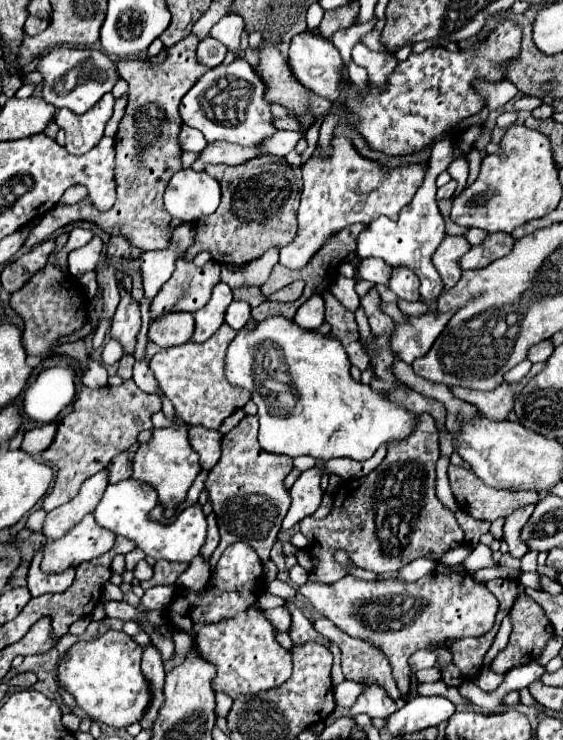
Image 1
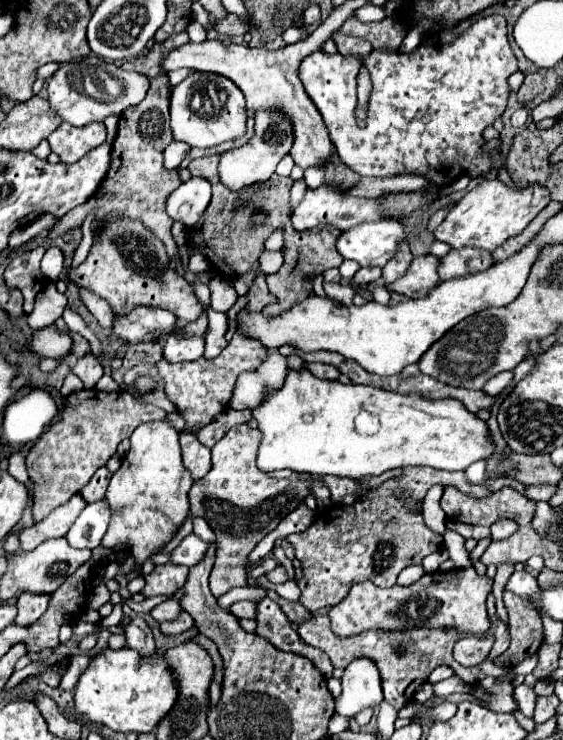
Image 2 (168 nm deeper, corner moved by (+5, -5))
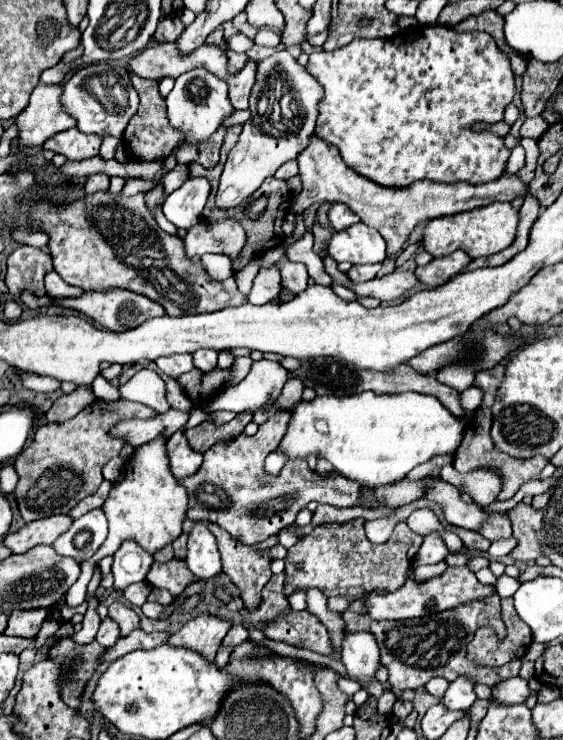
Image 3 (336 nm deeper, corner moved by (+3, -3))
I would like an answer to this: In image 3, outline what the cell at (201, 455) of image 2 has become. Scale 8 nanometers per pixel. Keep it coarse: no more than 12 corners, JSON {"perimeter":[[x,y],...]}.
{"perimeter":[[182,430],[166,442],[176,480],[200,468],[202,454],[188,448]]}

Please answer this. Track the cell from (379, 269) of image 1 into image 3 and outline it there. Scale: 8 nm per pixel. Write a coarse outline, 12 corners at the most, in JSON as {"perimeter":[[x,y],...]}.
{"perimeter":[[380,264],[352,266],[346,276],[352,282],[376,278]]}

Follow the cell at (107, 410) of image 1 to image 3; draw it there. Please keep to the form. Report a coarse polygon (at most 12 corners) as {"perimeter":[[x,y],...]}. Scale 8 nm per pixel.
{"perimeter":[[94,400],[38,428],[12,462],[24,522],[66,514],[102,484],[144,404]]}

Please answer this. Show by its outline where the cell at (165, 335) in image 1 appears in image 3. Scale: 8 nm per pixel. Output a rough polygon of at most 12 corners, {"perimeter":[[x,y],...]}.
{"perimeter":[[122,288],[54,298],[102,328],[124,332],[166,314]]}

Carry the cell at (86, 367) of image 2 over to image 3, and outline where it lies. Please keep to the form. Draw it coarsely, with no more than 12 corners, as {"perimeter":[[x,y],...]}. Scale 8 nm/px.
{"perimeter":[[90,388],[60,396],[46,420],[66,422],[90,406],[96,396]]}

